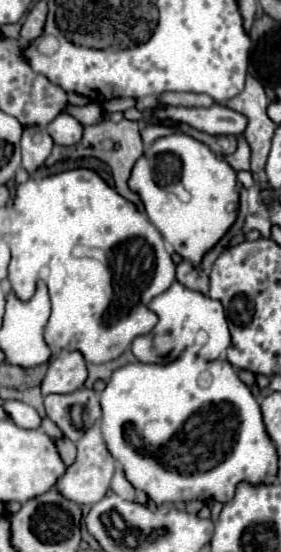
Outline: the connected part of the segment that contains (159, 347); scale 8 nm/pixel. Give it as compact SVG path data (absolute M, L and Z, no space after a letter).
M178 280L166 292L162 292L154 300L150 300L148 308L158 316L158 324L154 326L154 330L150 334L138 336L132 342L132 354L140 362L146 362L146 364L174 362L188 346L192 346L192 342L200 330L204 330L208 334L208 342L200 350L200 356L206 360L218 360L230 344L230 332L228 332L226 314L224 314L222 304L218 300L210 300L202 292L194 292L194 290L186 288L184 284L178 284Z

